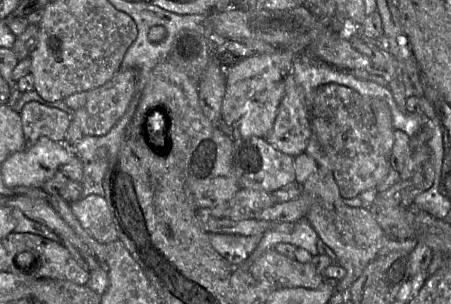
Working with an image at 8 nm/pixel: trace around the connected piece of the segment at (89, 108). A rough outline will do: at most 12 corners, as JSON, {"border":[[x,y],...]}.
{"border":[[120,68],[73,111],[84,135],[107,134],[136,92],[137,71]]}

